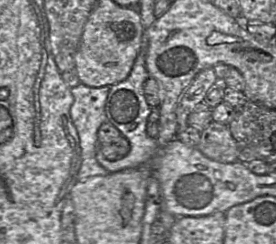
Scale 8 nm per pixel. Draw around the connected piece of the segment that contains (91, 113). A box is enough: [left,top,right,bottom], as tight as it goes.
[70,83,110,180]

